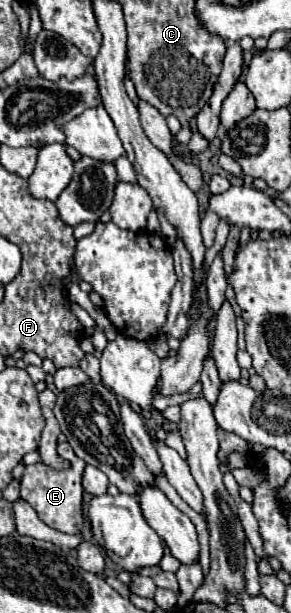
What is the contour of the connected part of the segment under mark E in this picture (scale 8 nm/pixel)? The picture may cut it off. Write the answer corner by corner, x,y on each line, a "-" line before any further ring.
68,442
58,444
58,454
66,460
70,460
70,468
56,472
52,468
48,468
46,464
38,462
32,466
24,468
24,476
20,480
20,498
26,500
36,514
40,516
42,522
46,522
50,528
64,532
64,534
78,534
82,530
82,472
86,468
86,462
82,462
82,458
78,458
74,454
74,450
70,448

